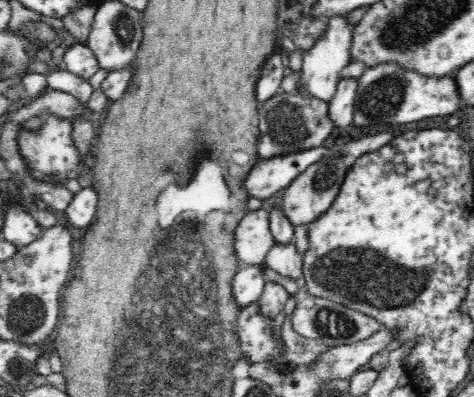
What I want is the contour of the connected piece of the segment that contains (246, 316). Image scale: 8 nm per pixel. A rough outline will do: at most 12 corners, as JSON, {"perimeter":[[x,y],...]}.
{"perimeter":[[257,303],[237,317],[239,347],[251,361],[270,362],[280,352],[272,319]]}

